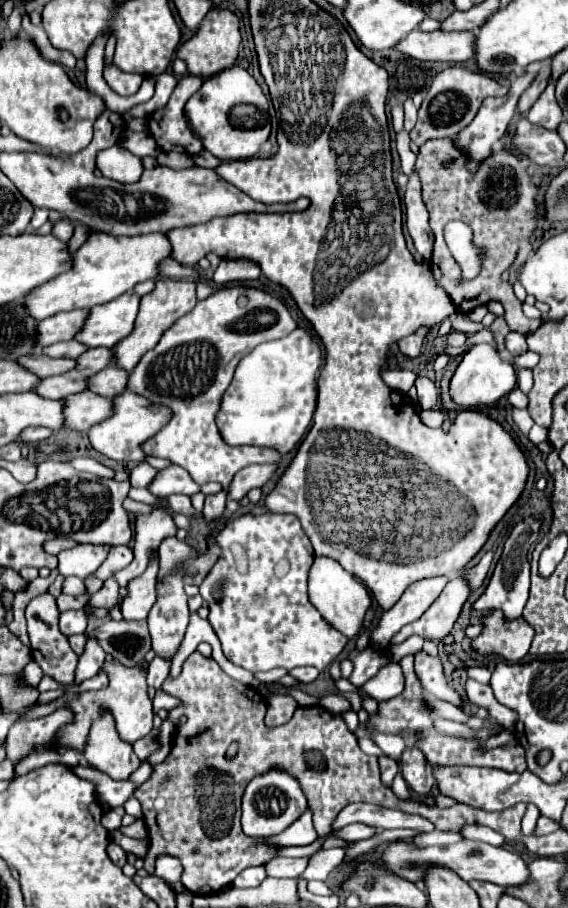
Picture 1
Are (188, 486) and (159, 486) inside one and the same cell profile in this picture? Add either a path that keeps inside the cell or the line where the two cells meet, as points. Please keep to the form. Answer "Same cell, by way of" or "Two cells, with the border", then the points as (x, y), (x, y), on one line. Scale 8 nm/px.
Same cell, by way of (188, 485)

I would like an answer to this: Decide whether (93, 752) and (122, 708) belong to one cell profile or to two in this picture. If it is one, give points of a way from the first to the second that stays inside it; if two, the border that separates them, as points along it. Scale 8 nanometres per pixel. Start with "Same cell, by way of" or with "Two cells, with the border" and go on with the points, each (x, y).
Two cells, with the border (82, 751), (87, 741), (87, 734), (90, 732), (91, 722), (103, 709), (110, 710), (113, 713), (121, 738), (132, 744)

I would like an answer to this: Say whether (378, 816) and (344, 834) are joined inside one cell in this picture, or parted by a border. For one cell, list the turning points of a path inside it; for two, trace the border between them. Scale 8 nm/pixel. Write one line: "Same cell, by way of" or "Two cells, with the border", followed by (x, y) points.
Two cells, with the border (331, 830), (338, 830), (347, 827), (351, 824), (364, 824), (369, 825), (370, 827), (374, 827), (374, 829), (377, 829), (378, 831)

